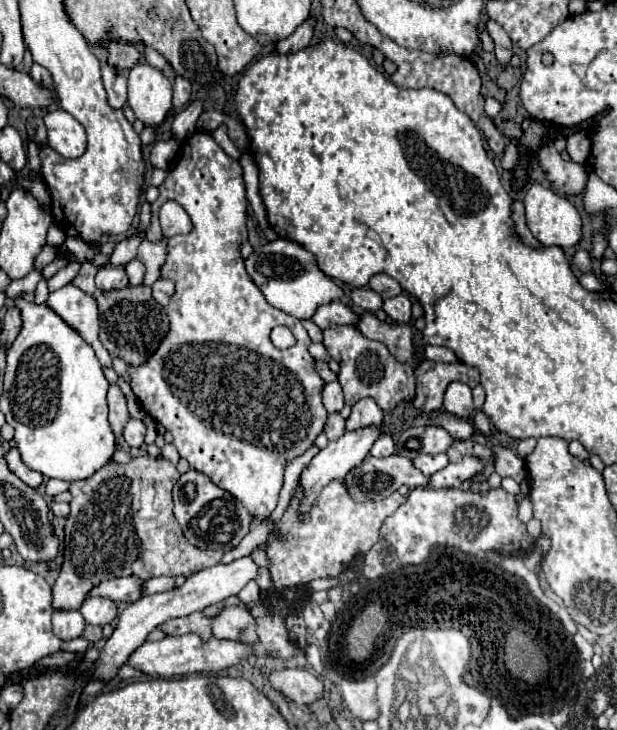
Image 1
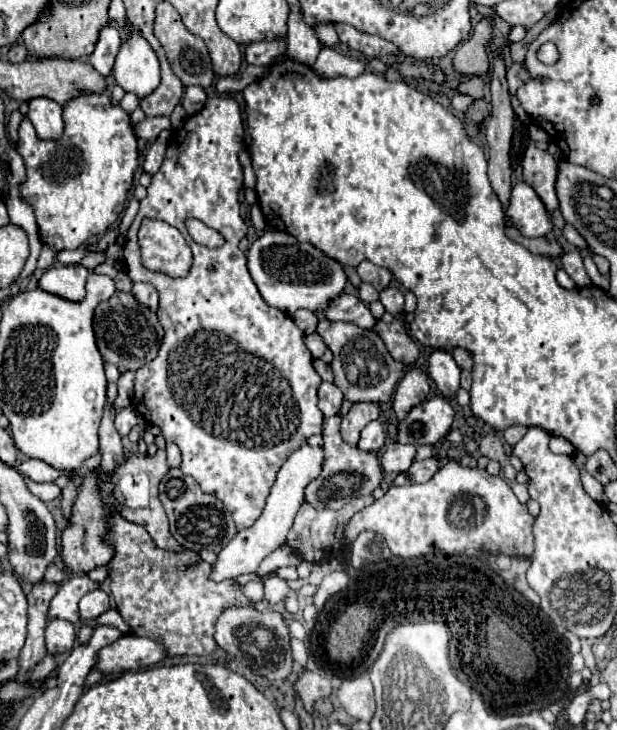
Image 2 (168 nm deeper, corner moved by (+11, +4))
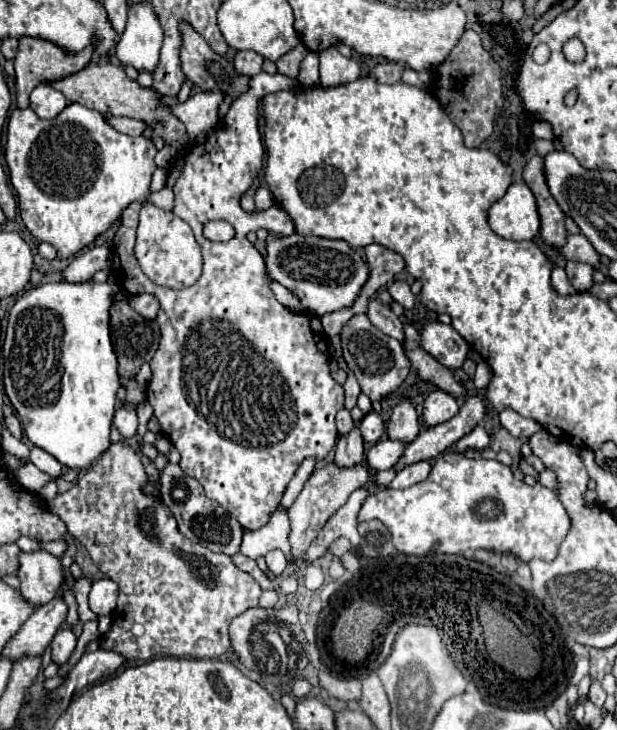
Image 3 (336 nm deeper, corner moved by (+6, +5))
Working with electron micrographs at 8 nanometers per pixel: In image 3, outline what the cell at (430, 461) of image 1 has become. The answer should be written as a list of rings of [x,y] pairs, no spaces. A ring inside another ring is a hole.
[[[382,438],[374,446],[368,448],[366,464],[372,470],[388,470],[394,466],[394,462],[398,462],[398,458],[402,456],[402,450],[404,450],[404,446],[400,442]]]

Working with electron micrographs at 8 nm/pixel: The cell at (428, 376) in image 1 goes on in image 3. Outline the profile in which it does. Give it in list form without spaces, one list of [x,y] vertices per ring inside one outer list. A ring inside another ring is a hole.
[[[410,400],[396,404],[386,424],[388,438],[398,440],[402,444],[410,444],[418,436],[418,432],[420,432],[418,414],[416,414],[416,408],[410,404]]]

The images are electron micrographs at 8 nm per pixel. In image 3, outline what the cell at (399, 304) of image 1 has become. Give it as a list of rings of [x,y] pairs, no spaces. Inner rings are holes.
[[[402,280],[392,282],[392,284],[388,286],[388,292],[390,292],[392,298],[394,298],[398,304],[402,304],[406,310],[410,310],[410,308],[414,306],[414,302],[416,302],[416,296],[412,294],[410,286],[408,286],[406,282],[402,282]]]

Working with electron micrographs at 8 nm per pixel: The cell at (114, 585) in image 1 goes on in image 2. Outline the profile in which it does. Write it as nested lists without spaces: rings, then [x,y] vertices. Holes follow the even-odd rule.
[[[77,575],[77,577],[67,579],[51,601],[49,619],[67,619],[67,621],[75,623],[75,607],[79,603],[79,599],[95,589],[99,589],[99,583],[89,579],[87,575]]]

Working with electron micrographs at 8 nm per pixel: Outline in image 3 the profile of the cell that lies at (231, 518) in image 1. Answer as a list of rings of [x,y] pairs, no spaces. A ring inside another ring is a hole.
[[[166,464],[166,468],[160,474],[160,500],[170,506],[172,514],[178,520],[178,530],[186,534],[192,542],[198,542],[212,552],[222,552],[222,554],[236,554],[240,550],[242,542],[242,526],[234,516],[230,516],[218,502],[206,498],[202,486],[198,480],[186,476],[180,466],[176,464]]]

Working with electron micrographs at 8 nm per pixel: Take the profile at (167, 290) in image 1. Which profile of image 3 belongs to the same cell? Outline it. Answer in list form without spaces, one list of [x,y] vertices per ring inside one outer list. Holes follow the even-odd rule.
[[[138,294],[138,296],[130,296],[130,306],[144,318],[154,320],[158,314],[158,300],[152,294]]]

